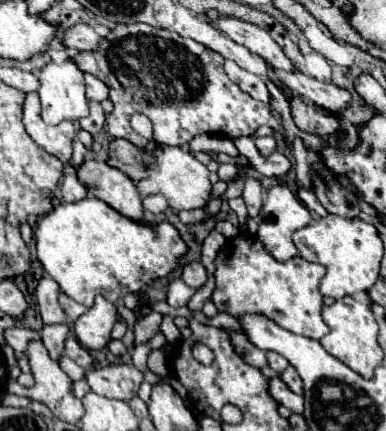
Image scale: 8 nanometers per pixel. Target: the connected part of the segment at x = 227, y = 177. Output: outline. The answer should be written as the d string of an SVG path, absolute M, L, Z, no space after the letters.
M219 165L219 179L225 183L231 183L233 179L239 177L237 165Z

